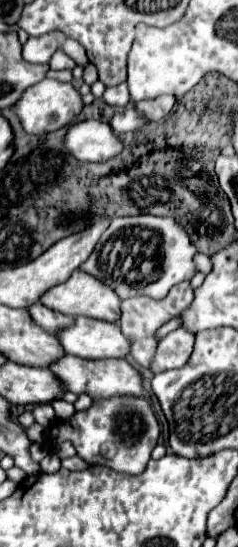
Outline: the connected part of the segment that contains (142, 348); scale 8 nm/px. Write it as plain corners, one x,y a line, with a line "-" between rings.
181,282
181,284
175,284
169,294
165,298
161,298
159,302
151,300
151,298
127,298
121,302
121,318
119,318
119,326
123,330
123,334
129,334
129,338
133,340
133,346
131,346
131,356
133,360
147,368
151,366
151,360
155,356
155,348
157,348
157,332
167,320
179,316
183,310
187,310
193,302
193,288
189,282

